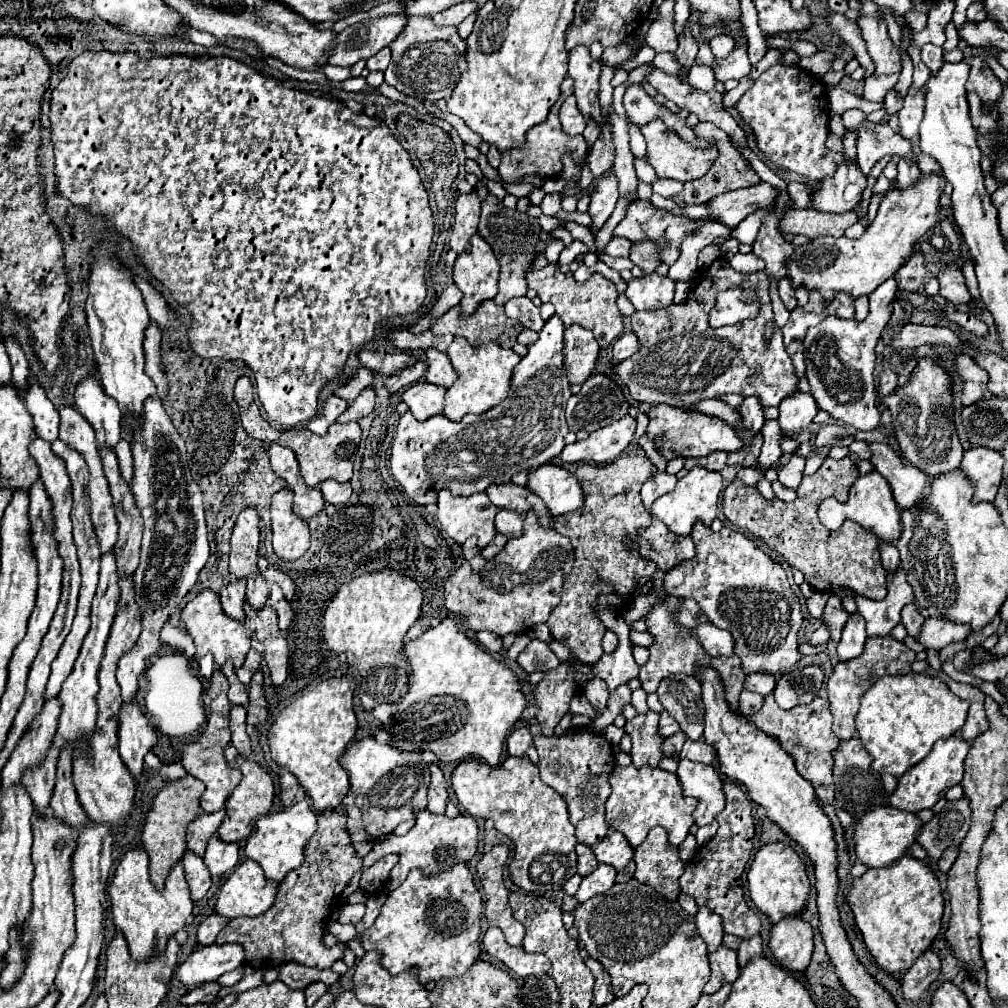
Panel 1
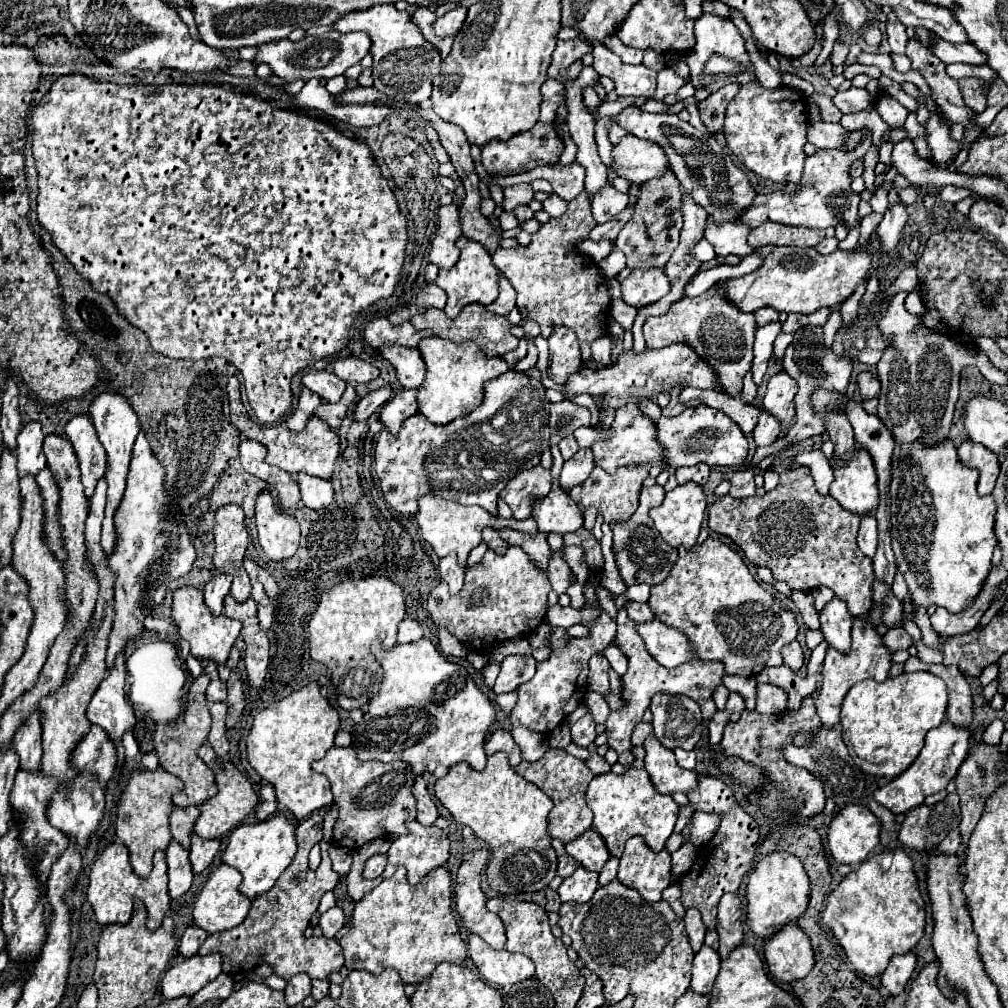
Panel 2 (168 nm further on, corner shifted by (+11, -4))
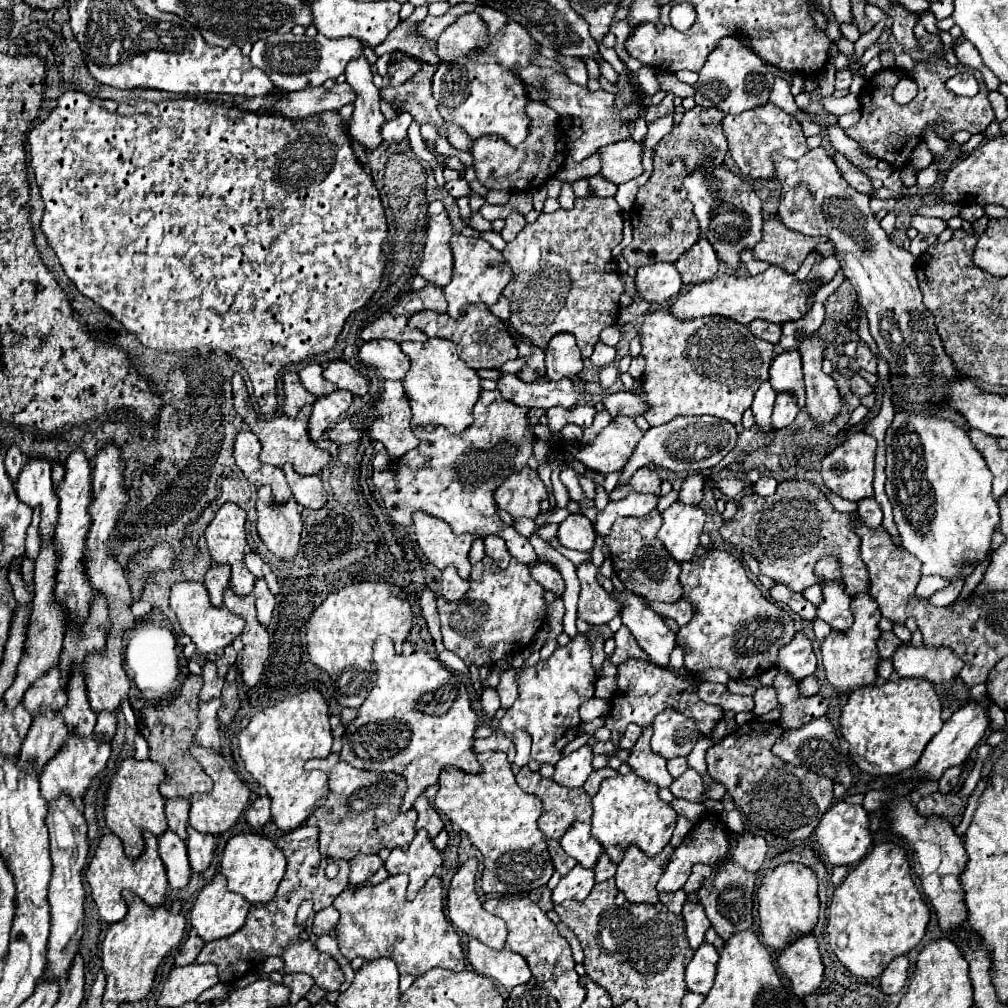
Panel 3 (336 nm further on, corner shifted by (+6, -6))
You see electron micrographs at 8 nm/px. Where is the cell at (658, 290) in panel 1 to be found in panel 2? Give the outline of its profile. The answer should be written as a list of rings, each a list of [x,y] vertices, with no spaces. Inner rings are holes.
[[[634,269],[622,281],[622,299],[636,309],[652,305],[668,293],[670,281],[664,269]]]

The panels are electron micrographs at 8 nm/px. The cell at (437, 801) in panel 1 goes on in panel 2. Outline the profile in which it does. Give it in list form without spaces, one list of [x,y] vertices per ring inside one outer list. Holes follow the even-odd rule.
[[[422,777],[416,779],[412,793],[414,793],[414,799],[418,803],[418,817],[416,817],[416,821],[422,823],[422,825],[426,825],[426,827],[434,825],[434,821],[438,819],[438,809],[434,805],[434,801],[432,801],[432,797],[430,797],[430,793],[428,793]]]

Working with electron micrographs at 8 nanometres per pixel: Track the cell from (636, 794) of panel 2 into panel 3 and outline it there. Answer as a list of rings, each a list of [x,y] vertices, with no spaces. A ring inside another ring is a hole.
[[[635,771],[605,779],[593,797],[593,837],[603,845],[613,863],[623,859],[629,845],[637,845],[645,855],[653,857],[669,843],[677,823],[675,809],[659,797],[659,787],[641,779]]]

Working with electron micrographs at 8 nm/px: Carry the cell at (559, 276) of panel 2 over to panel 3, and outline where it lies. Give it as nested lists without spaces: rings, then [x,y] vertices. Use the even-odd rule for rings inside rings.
[[[585,197],[585,199],[577,199],[575,207],[573,209],[559,209],[555,213],[541,213],[539,219],[531,225],[527,225],[511,243],[507,243],[507,249],[503,251],[503,257],[505,257],[505,265],[513,271],[513,277],[511,281],[507,283],[503,295],[509,299],[511,303],[511,317],[509,317],[509,323],[513,323],[515,331],[519,331],[521,335],[525,335],[527,339],[533,339],[533,343],[537,343],[537,347],[541,347],[541,351],[547,351],[547,343],[553,335],[557,333],[571,333],[575,335],[577,339],[577,347],[583,355],[583,359],[591,357],[591,351],[593,351],[593,345],[599,341],[599,333],[607,327],[607,325],[613,325],[617,323],[617,317],[619,317],[619,295],[623,293],[623,285],[621,285],[621,273],[617,269],[617,263],[615,259],[611,257],[611,249],[615,245],[621,243],[621,227],[623,227],[623,221],[621,221],[621,207],[617,205],[617,201],[613,197]],[[563,275],[569,277],[569,281],[563,285]]]

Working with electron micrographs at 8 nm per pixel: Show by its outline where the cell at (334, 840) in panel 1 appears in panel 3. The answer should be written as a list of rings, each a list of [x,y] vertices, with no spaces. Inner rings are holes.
[[[301,825],[301,827],[285,833],[277,841],[277,847],[287,857],[285,879],[281,879],[281,887],[277,887],[277,895],[269,903],[251,905],[247,921],[237,933],[205,943],[205,947],[201,949],[201,953],[197,957],[197,963],[215,963],[219,969],[219,979],[225,983],[235,983],[243,975],[253,971],[257,965],[261,965],[267,957],[279,955],[285,961],[285,967],[283,967],[285,973],[307,973],[315,979],[315,983],[321,989],[325,989],[325,991],[339,989],[339,985],[345,981],[345,975],[343,975],[339,963],[331,955],[321,953],[315,947],[315,943],[301,941],[301,933],[307,929],[307,925],[295,923],[297,909],[303,901],[311,899],[315,903],[313,911],[321,911],[321,909],[329,907],[333,903],[333,899],[341,891],[345,891],[349,885],[349,863],[345,859],[321,857],[321,853],[317,851],[317,835],[319,835],[319,831],[315,829],[315,825]],[[327,863],[339,865],[339,873],[335,879],[325,877],[323,867]]]

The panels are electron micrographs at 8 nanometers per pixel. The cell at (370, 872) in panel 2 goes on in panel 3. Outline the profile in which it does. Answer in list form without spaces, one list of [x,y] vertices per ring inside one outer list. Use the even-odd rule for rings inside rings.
[[[357,855],[355,859],[349,861],[351,865],[351,875],[349,875],[349,883],[363,883],[365,879],[369,879],[373,873],[377,873],[377,869],[383,867],[383,861],[379,855]]]

